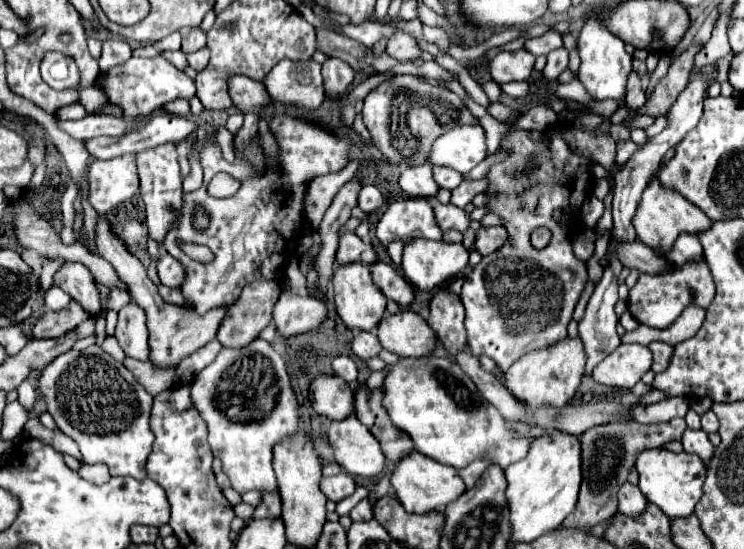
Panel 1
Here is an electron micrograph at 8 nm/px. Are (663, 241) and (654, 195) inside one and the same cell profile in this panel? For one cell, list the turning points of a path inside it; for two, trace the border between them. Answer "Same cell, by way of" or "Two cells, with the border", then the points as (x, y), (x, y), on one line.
Same cell, by way of (662, 217)

